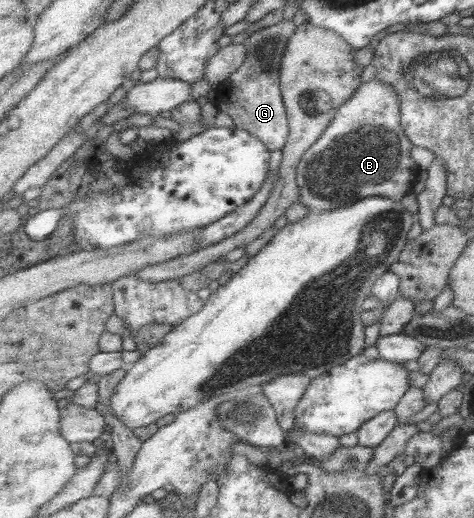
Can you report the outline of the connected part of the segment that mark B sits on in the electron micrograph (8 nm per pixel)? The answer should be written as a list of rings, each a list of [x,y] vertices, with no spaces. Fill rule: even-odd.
[[[374,78],[338,110],[323,137],[299,162],[301,202],[308,209],[332,211],[372,196],[400,201],[404,192],[413,191],[418,168],[410,160],[410,142],[398,126],[398,106],[395,91]]]

